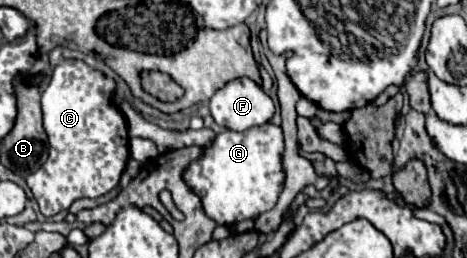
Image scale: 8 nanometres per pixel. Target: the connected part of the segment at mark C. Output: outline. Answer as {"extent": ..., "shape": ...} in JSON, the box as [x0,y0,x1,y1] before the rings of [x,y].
{"extent":[25,59,129,217],"shape":[[[65,59],[53,69],[51,83],[41,97],[49,157],[25,179],[45,217],[69,209],[75,199],[95,199],[117,187],[129,161],[129,139],[123,113],[107,97],[113,87],[113,79],[107,79],[83,61]]]}

